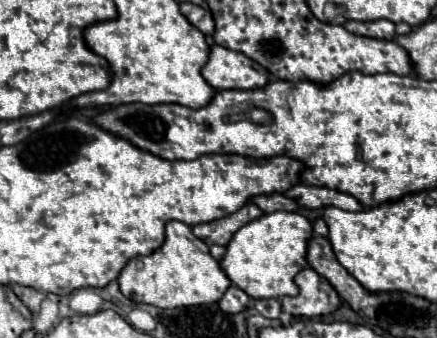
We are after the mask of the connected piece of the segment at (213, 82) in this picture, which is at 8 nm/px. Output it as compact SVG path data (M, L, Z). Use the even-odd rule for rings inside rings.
M212 45L202 77L214 89L254 89L268 83L268 71L244 53Z

